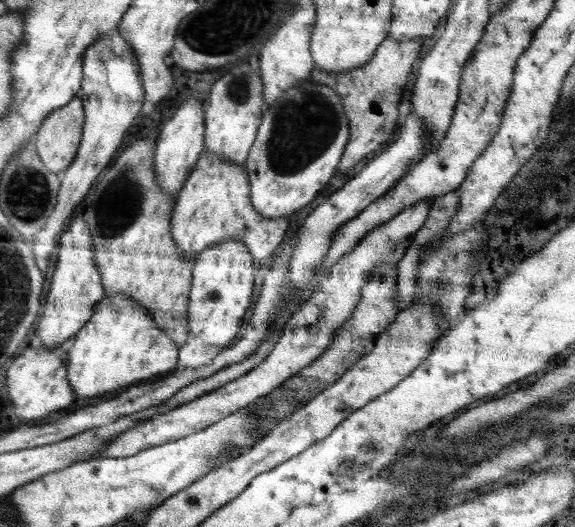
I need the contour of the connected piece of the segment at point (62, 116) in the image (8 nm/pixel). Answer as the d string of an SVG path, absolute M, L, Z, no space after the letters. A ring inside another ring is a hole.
M72 98L66 106L50 112L34 136L38 156L50 172L62 174L74 160L82 140L85 112L82 99Z

